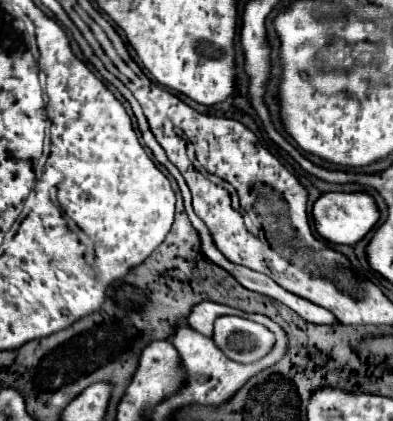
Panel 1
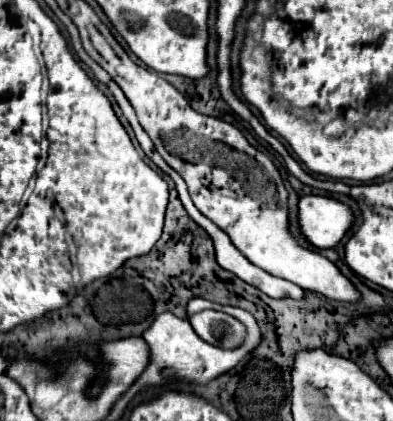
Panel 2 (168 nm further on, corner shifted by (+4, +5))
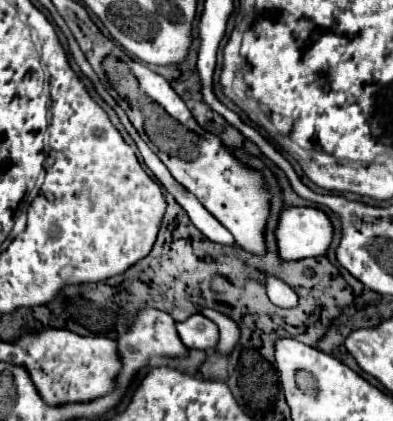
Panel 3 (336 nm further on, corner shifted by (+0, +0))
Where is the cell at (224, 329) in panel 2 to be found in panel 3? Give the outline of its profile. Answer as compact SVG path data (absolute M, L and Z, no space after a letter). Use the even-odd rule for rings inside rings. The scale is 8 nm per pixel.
M194 314L188 320L176 324L182 342L196 350L214 350L218 344L218 326L204 318L202 314Z

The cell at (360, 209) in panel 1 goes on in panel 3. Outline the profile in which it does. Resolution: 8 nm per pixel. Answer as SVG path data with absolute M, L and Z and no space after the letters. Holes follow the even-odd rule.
M284 208L276 228L278 254L284 260L324 256L334 238L332 220L318 208Z

